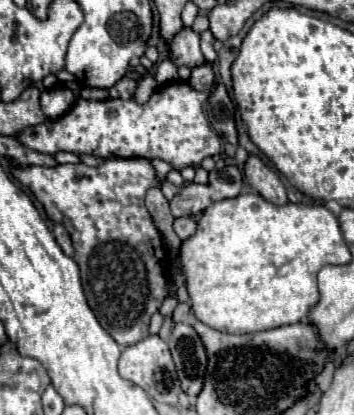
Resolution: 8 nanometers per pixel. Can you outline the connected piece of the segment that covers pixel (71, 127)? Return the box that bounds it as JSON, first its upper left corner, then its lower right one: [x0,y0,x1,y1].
[18,82,220,170]

